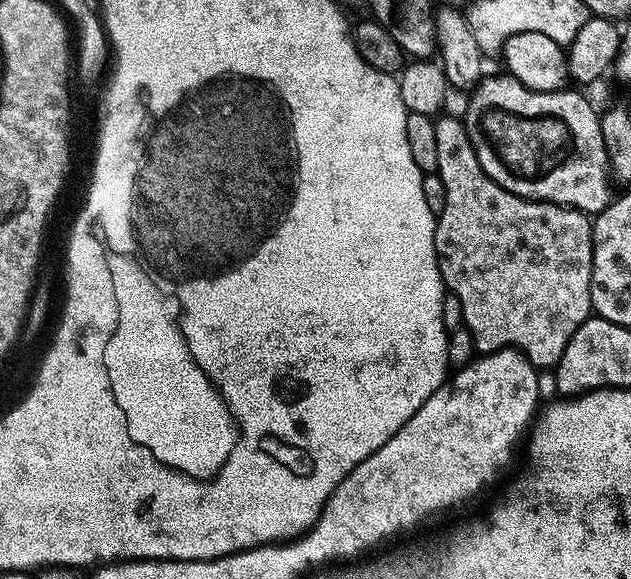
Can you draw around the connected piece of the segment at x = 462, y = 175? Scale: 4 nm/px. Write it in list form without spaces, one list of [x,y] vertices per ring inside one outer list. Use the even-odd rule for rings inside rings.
[[[441,115],[436,120],[436,133],[438,134],[438,166],[436,172],[446,186],[446,206],[436,217],[436,257],[440,273],[444,279],[444,287],[453,292],[462,302],[464,327],[470,330],[474,338],[477,353],[487,354],[497,352],[503,348],[514,348],[521,352],[525,358],[538,370],[552,370],[562,358],[562,350],[566,350],[566,342],[574,338],[574,330],[582,326],[592,315],[592,299],[590,298],[590,278],[592,277],[592,226],[593,221],[577,208],[565,208],[563,204],[550,204],[538,200],[528,200],[525,196],[514,194],[498,182],[494,182],[482,170],[478,162],[478,154],[470,140],[468,128],[463,119]]]

